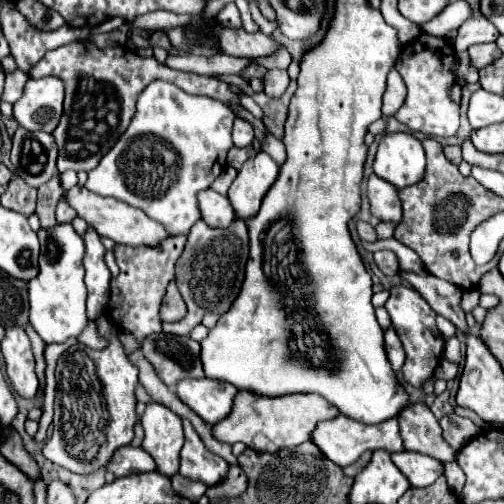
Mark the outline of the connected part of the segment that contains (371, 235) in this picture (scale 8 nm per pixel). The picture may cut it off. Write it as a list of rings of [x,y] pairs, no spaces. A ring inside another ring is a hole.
[[[358,222],[356,228],[358,228],[358,234],[360,234],[360,238],[362,238],[364,242],[376,242],[376,240],[378,240],[372,224],[368,224],[368,222]]]

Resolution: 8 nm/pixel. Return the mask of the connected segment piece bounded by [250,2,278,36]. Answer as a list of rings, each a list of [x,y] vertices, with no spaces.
[[[252,2],[250,4],[250,10],[252,10],[252,18],[258,24],[260,31],[264,34],[270,36],[272,32],[278,27],[276,20],[269,21],[260,14],[260,10],[258,10],[258,6]]]

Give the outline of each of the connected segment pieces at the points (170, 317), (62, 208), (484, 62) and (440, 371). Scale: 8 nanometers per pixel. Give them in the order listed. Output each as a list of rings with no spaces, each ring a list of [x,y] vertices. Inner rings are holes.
[[[172,282],[172,284],[168,284],[160,316],[164,322],[178,322],[180,318],[184,318],[184,314],[186,314],[186,304],[176,288],[176,282]]]
[[[62,198],[58,202],[58,208],[56,208],[56,220],[58,222],[72,222],[76,218],[76,212],[66,204],[66,200]]]
[[[490,42],[490,44],[476,44],[476,46],[470,46],[470,48],[468,48],[468,54],[470,54],[470,62],[472,62],[472,66],[478,68],[478,70],[484,68],[484,66],[488,66],[488,64],[492,64],[496,58],[502,56],[500,48],[498,48],[494,42]]]
[[[442,358],[438,364],[438,368],[434,370],[434,376],[442,378],[442,380],[454,380],[458,374],[458,367],[458,364]]]

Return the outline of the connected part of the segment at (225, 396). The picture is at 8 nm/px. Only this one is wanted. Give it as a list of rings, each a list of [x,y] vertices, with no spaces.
[[[186,378],[180,384],[176,384],[178,398],[184,404],[188,404],[210,426],[214,426],[216,422],[226,418],[226,414],[230,414],[236,392],[236,386],[210,378]]]

